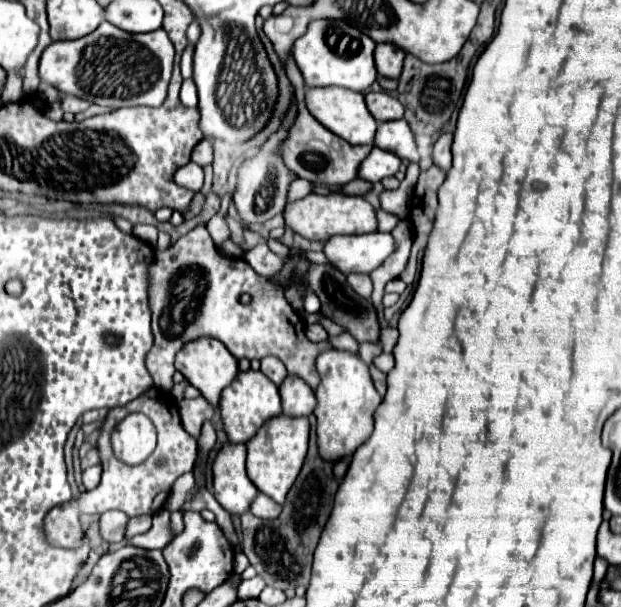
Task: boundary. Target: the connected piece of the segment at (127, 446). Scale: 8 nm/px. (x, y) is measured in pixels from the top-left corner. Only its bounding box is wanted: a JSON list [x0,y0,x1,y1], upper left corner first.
[111,414,156,464]

